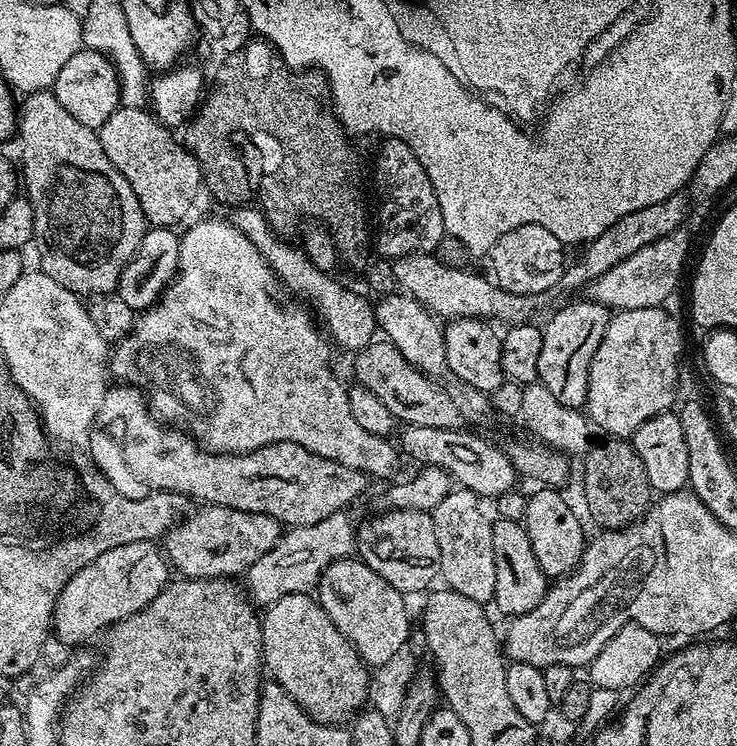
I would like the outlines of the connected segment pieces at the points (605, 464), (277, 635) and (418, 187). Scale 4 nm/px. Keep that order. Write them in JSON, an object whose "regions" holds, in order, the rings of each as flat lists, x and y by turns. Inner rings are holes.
{"regions":[[[604,438,601,444,593,443,582,457,584,463,584,504,592,515,592,520,604,530,625,528,641,520,647,514,654,500,654,493,650,482,646,478,646,466,642,458,633,450,631,443,624,438]],[[295,592,267,605,262,612,262,646,264,668,272,671,271,679,281,684,312,719,323,724,343,725,365,707,369,699,369,665,364,663,364,659,358,654,358,650,354,650,342,630,338,630,338,626,330,622,330,614,326,614,315,595]],[[391,138,379,142,381,144,376,152,376,165,372,168,376,196,380,199,380,209,374,212,374,248,387,258,409,256,415,252,435,253,436,247,446,240,446,233,442,222,442,206,438,206,438,194,434,194,434,186,430,186,430,174,426,174,422,162,418,162,414,150,410,150,406,142]]]}

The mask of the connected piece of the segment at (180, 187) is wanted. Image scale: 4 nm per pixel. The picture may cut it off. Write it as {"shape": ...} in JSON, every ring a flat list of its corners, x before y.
{"shape":[[119,107,102,122,98,135,106,158,114,162,114,170,130,182,130,190,134,190,134,198,138,198,138,206,142,206,142,214,149,225,172,228,179,220,187,218,196,195,202,192,200,163,177,137,176,140,172,137,175,136,173,129,156,119,147,107]]}

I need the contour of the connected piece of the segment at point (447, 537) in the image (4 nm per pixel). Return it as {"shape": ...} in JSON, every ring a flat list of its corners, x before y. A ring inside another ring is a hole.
{"shape":[[453,487,451,492,434,506,432,521,434,535,438,537,440,555,440,576,443,583,458,594,485,606,493,603,496,595,494,574,493,517,484,509,485,501,468,488]]}

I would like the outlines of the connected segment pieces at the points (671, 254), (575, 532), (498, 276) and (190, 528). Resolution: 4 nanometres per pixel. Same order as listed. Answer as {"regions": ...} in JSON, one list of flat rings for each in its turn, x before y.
{"regions":[[[684,232,672,233,666,238,658,239,650,246,644,246,630,258,623,259,613,269,587,285,587,299,616,312,661,307,674,296,673,292,682,276,688,252,688,238,685,234]],[[540,486,536,493,528,496,523,526,530,538,530,546,534,546,534,558,538,558,538,566,542,566,545,576,559,578,569,576,580,565,584,553,586,535,574,509,568,505,563,491]],[[526,223,498,238,488,253,497,287,519,296,539,296,553,291,566,267,565,245,544,226]],[[204,504,203,506,197,507,197,510,189,511,188,515,168,531,167,536,163,537,162,540,162,551,168,558,168,563,173,569,176,568,181,577,191,578,193,580,214,580,217,578,236,578,240,575,247,573,250,566,254,566,254,562,258,562,258,558,262,558,262,554,267,554,270,550,274,550,274,546,279,542,282,535,282,525,279,524,274,518,270,518,266,514,250,514,249,512,243,512,242,510,234,510,233,508,227,508,226,506,218,506,217,504]]]}

